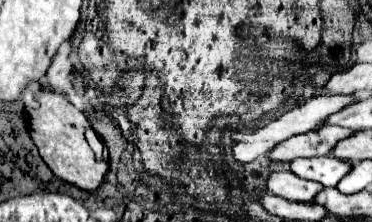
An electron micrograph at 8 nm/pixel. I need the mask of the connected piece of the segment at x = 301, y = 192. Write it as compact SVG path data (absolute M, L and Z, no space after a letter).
M279 170L279 172L273 172L269 178L267 178L267 190L271 194L277 194L281 198L287 198L287 200L295 200L295 202L307 202L307 200L313 200L321 190L323 186L313 182L313 180L303 180L299 176L295 176L291 170Z

